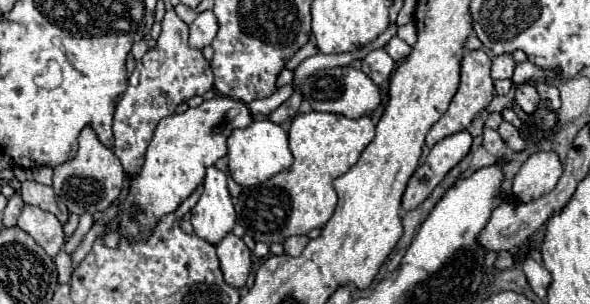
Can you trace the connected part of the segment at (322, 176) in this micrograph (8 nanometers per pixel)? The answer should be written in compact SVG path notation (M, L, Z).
M335 113L297 115L289 129L289 149L295 157L287 171L273 175L269 181L245 189L235 209L239 223L255 241L283 243L291 235L305 235L311 229L321 229L333 215L337 193L333 179L347 173L361 157L361 151L373 141L375 125L365 115L361 119L347 119Z

